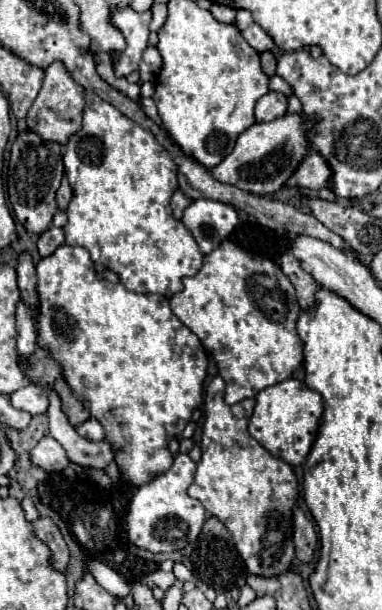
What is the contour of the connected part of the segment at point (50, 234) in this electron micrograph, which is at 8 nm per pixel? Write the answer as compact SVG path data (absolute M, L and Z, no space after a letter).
M51 227L49 231L45 231L45 233L39 235L37 249L39 249L41 255L51 255L61 243L63 243L63 231L57 229L57 227Z

